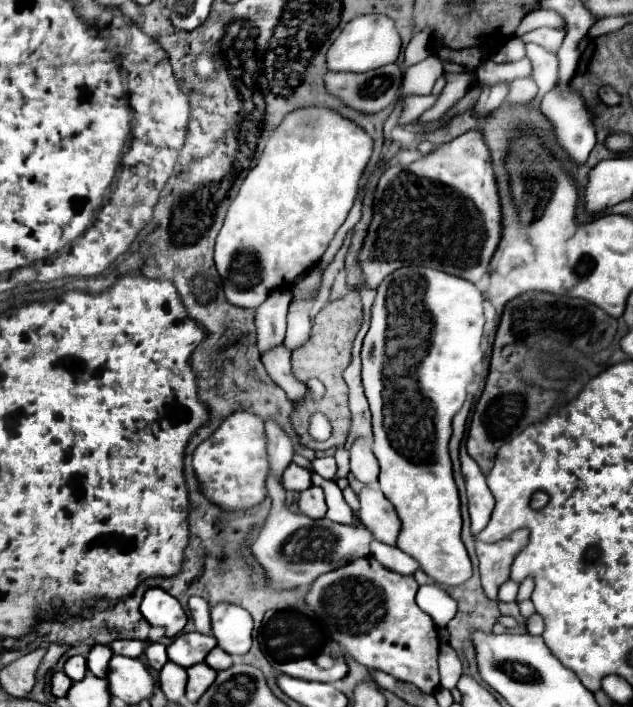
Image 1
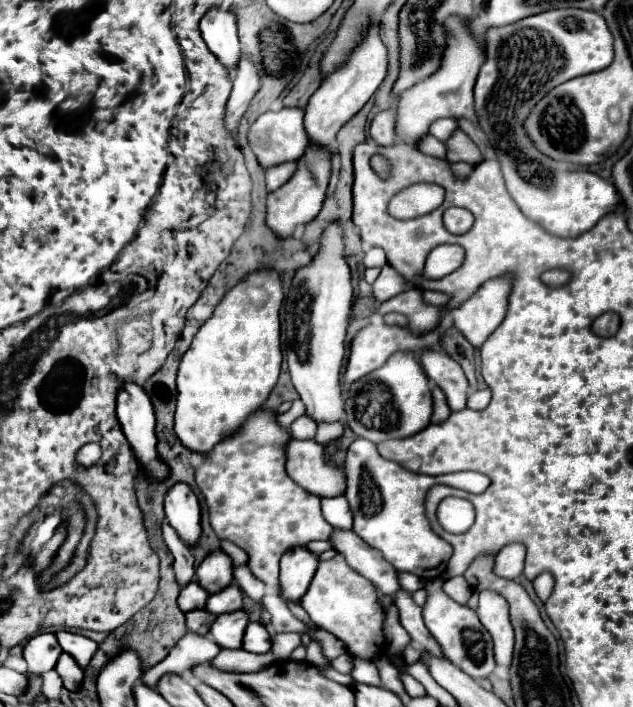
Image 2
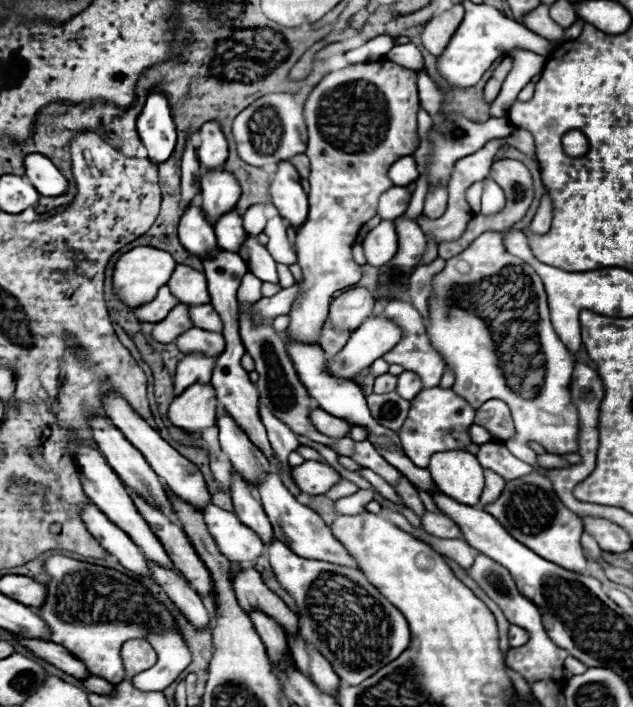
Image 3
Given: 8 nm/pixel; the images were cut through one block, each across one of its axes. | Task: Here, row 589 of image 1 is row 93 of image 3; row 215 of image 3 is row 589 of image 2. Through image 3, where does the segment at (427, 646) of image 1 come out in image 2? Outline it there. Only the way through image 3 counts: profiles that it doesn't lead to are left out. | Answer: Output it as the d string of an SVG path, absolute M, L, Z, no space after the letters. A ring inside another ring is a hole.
M340 552L334 558L318 564L316 576L312 578L312 584L300 604L318 628L334 634L338 640L344 642L350 656L362 658L362 660L374 660L376 656L384 654L384 650L386 650L386 638L384 638L386 614L378 600L376 588L370 580L366 580L358 572L354 572L346 564L346 558Z

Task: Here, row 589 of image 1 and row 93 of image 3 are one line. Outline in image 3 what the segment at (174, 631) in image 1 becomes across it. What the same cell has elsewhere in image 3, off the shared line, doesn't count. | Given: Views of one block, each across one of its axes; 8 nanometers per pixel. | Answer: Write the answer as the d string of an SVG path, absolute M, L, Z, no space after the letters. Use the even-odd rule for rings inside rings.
M160 90L148 94L146 106L138 116L138 134L148 150L148 158L162 164L170 158L176 146L176 126L170 116L168 100Z

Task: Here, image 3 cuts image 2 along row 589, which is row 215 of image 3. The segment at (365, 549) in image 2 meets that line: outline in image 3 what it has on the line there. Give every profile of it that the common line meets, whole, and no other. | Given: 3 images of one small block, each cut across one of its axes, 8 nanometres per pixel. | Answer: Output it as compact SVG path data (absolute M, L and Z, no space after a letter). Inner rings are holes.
M392 186L390 190L386 190L380 196L380 204L378 204L378 216L382 220L396 220L398 216L402 216L408 208L410 202L410 192L406 186Z

